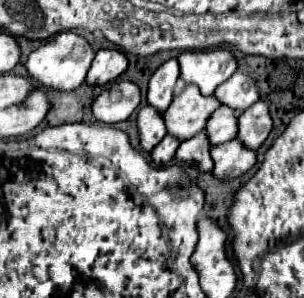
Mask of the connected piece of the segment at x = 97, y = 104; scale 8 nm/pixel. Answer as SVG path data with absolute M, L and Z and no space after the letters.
M115 81L109 89L101 91L95 97L91 111L97 121L103 123L119 123L129 119L129 115L137 109L141 101L141 91L131 81Z

